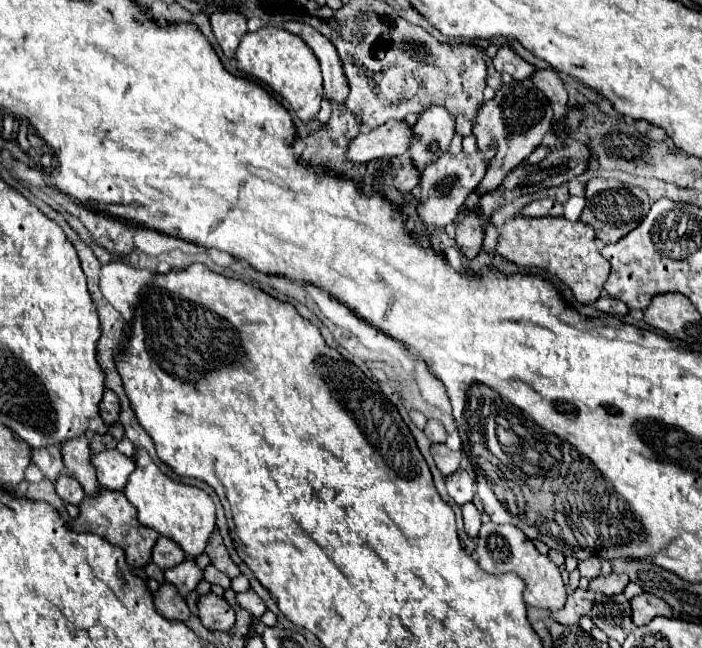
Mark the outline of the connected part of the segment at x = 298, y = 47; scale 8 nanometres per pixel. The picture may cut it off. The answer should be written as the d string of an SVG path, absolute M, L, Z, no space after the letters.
M265 26L253 34L245 34L237 48L237 68L245 76L261 80L275 94L279 94L289 108L297 112L301 122L311 122L317 116L323 98L321 70L317 58L299 36L275 26Z

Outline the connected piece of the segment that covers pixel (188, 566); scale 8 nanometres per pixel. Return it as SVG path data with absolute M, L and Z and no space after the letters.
M183 560L179 566L165 570L165 582L173 584L177 592L181 592L181 596L187 596L191 590L195 590L201 578L203 572L197 568L193 560Z

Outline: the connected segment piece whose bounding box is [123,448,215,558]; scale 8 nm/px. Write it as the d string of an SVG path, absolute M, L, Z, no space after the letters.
M141 448L135 450L133 458L135 458L135 470L129 476L123 494L135 506L139 524L155 528L161 536L171 538L183 548L187 556L191 558L199 556L205 550L207 540L215 530L215 504L211 496L197 486L173 482L155 466L151 456Z

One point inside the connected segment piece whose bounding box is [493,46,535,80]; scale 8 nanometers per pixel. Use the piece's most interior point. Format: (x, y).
(507, 60)

